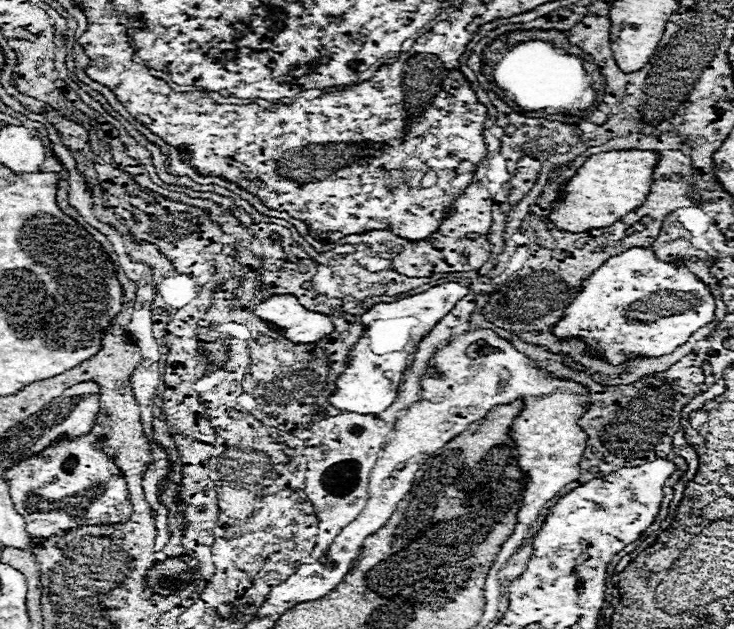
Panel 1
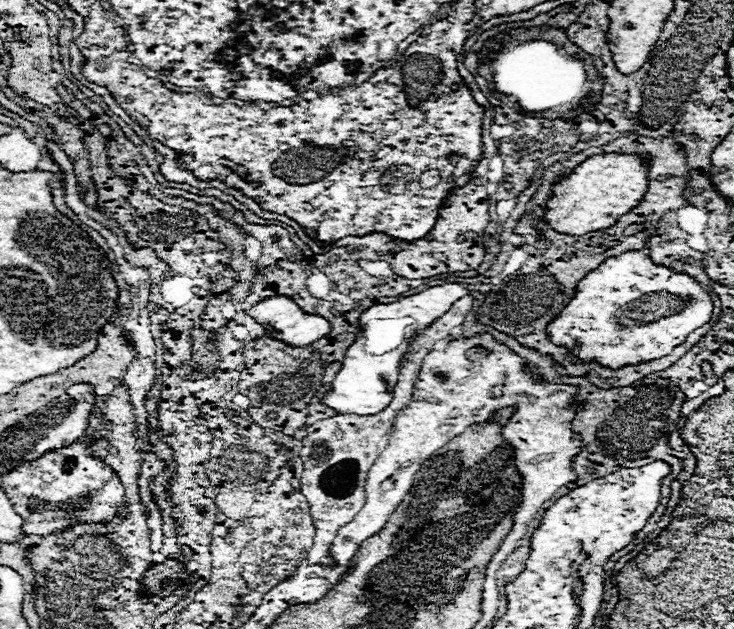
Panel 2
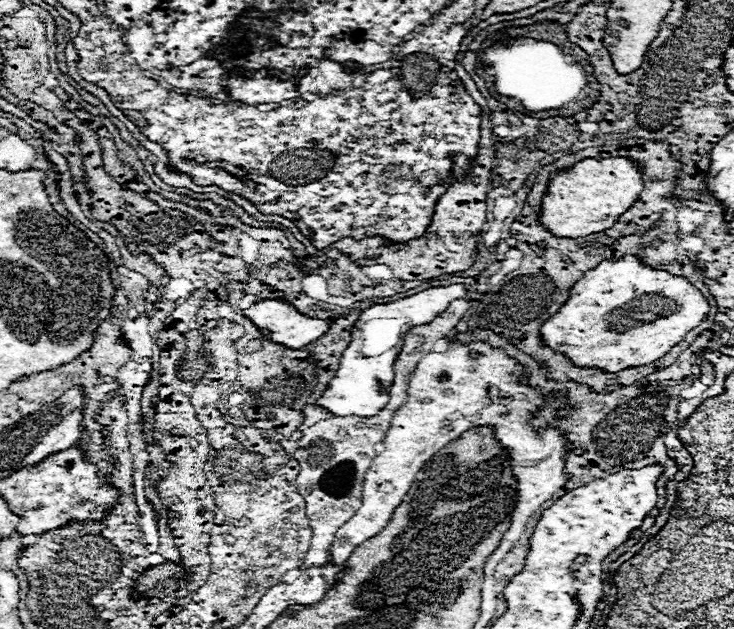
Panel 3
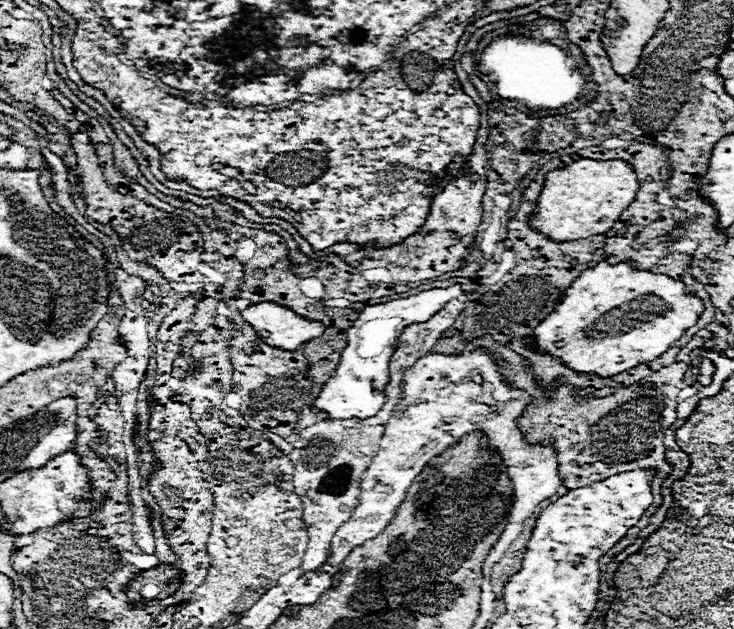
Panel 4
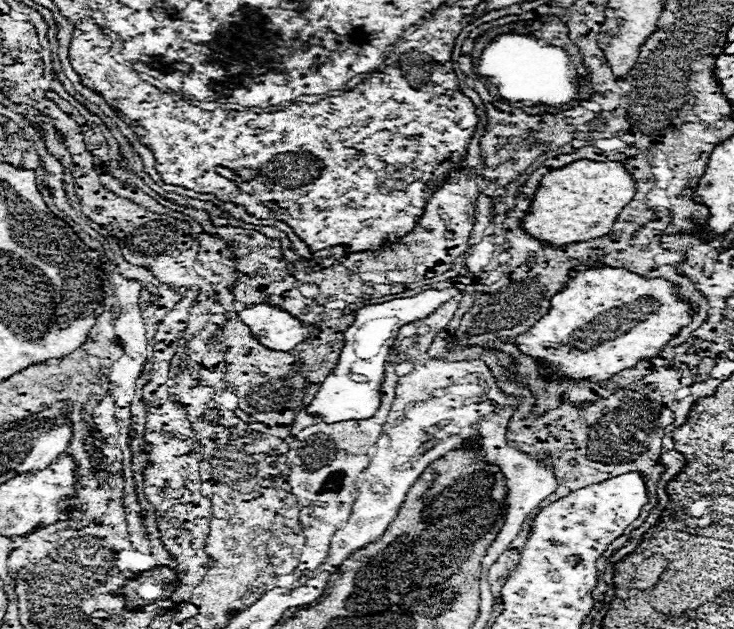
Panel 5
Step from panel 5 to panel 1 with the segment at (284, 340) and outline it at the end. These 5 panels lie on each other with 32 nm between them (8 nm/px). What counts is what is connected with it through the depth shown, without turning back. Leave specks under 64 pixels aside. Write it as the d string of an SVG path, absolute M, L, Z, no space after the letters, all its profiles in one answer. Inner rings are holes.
M294 294L272 296L254 308L254 314L272 326L292 342L318 342L334 332L334 324L326 314L306 310Z

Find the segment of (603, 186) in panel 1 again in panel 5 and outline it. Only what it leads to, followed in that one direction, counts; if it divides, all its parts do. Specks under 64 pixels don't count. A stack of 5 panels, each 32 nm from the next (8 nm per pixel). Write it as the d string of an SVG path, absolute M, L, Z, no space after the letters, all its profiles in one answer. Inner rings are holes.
M576 160L564 168L548 172L534 196L532 210L524 216L524 228L536 238L554 246L590 240L612 230L620 210L634 200L636 180L620 162Z

